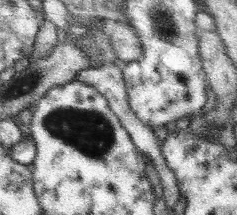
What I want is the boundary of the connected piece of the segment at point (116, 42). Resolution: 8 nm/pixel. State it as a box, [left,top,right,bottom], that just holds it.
[108,23,143,63]

